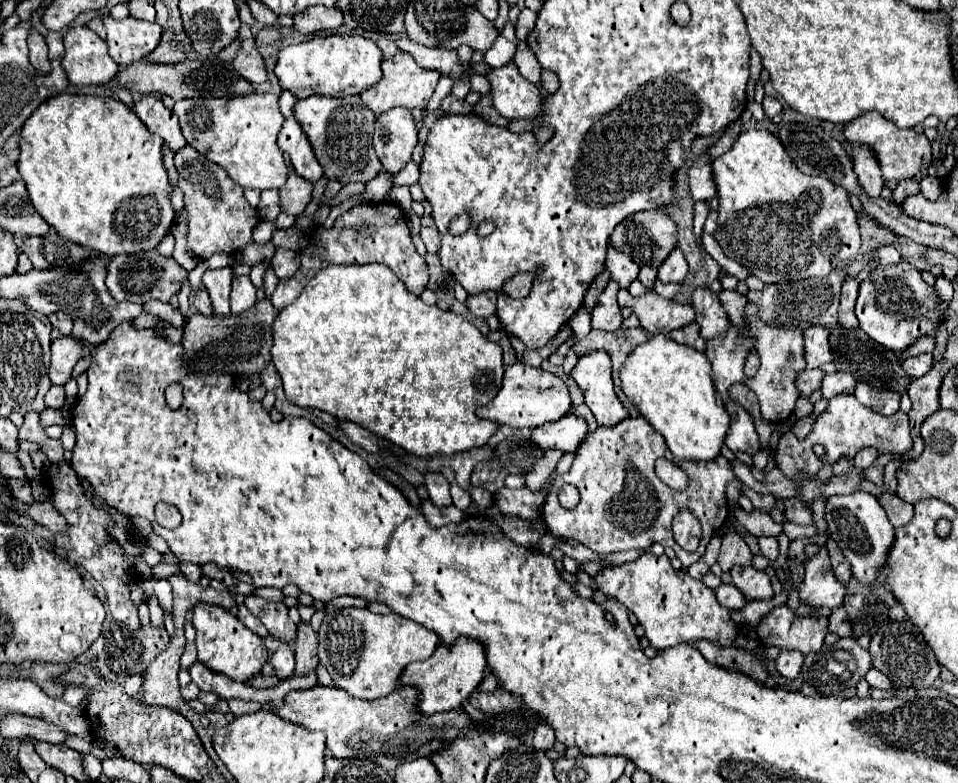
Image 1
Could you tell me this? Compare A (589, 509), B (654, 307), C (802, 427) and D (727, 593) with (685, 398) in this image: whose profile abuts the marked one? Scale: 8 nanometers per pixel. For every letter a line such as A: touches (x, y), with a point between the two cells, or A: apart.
A: touches (655, 430)
B: touches (658, 333)
C: apart
D: apart

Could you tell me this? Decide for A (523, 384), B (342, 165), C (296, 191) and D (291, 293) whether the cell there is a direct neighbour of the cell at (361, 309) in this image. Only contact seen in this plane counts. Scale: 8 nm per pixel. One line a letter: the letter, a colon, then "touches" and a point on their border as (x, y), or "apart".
A: touches (491, 400)
B: apart
C: apart
D: touches (355, 263)

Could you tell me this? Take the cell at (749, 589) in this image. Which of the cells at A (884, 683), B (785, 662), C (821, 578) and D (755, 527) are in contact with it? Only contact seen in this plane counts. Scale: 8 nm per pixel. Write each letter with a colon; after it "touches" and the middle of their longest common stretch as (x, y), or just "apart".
A: apart
B: apart
C: apart
D: apart

